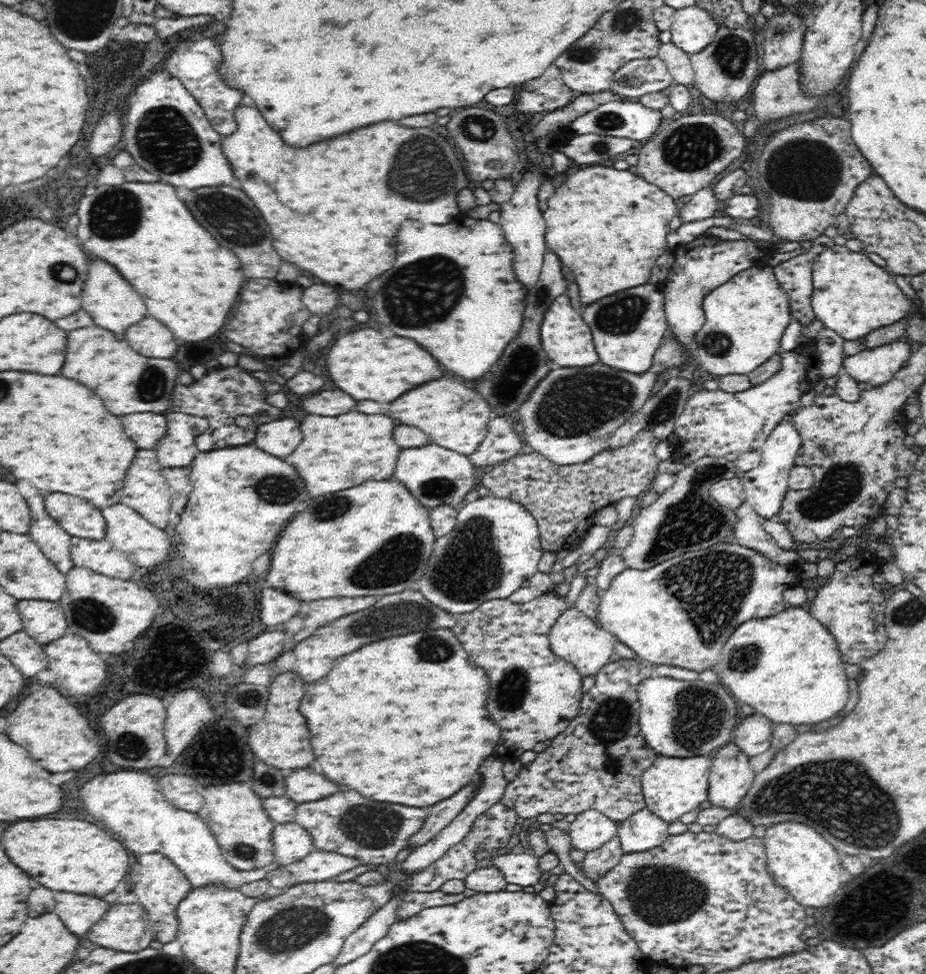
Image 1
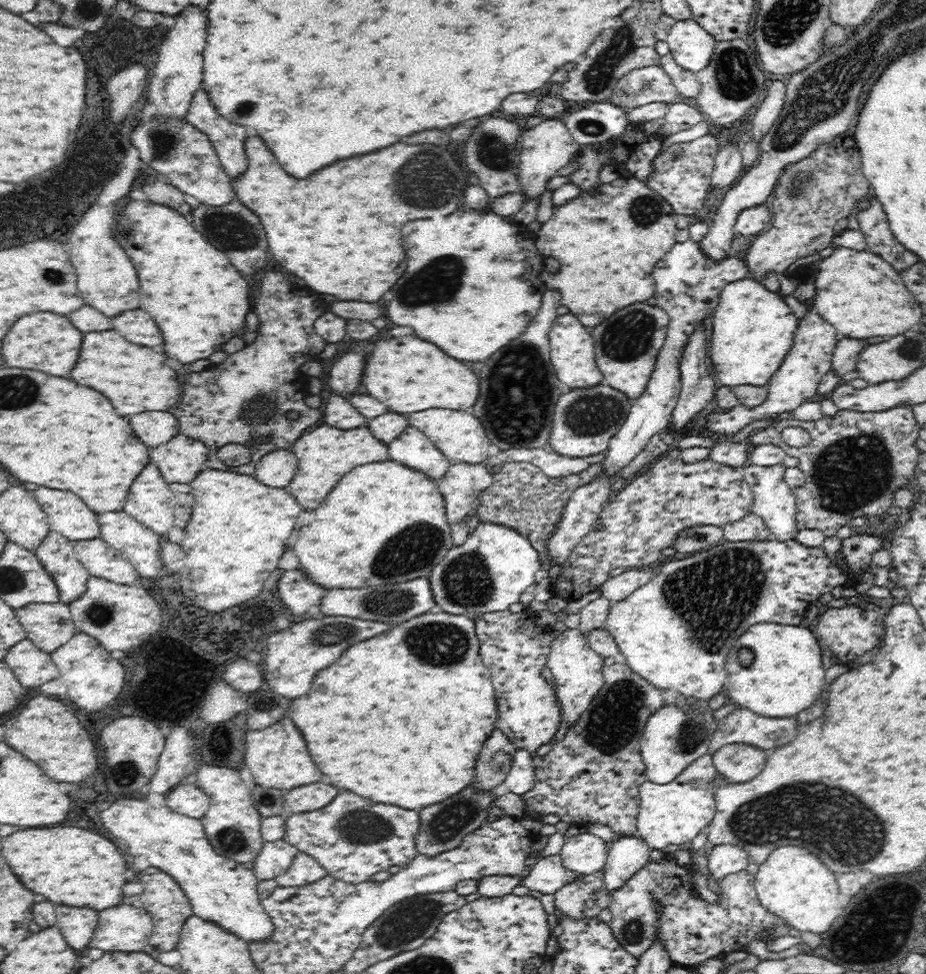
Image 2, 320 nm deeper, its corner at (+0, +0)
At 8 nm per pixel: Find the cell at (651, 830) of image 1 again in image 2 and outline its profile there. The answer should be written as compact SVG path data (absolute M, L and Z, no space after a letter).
M637 835L619 836L608 843L607 859L602 878L609 894L620 890L631 876L634 876L649 862L650 847Z

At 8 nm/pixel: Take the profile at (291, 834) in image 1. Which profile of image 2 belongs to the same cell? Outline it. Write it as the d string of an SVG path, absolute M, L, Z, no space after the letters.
M284 838L271 843L264 842L262 850L253 860L252 871L259 881L277 879L277 876L290 868L294 856L298 853L299 850Z

